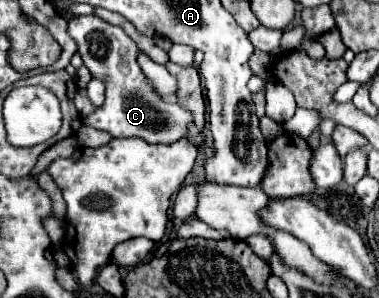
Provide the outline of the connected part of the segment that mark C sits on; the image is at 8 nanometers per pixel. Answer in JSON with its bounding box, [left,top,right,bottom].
[68,16,194,144]

